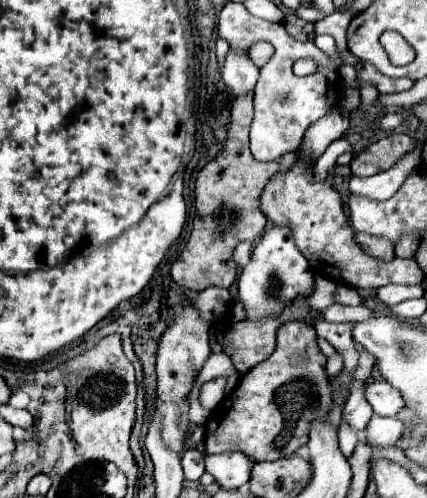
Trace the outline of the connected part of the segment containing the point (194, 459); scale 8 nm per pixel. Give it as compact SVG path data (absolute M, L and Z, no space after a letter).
M184 451L182 453L182 469L186 481L198 481L204 473L204 455L200 451Z

